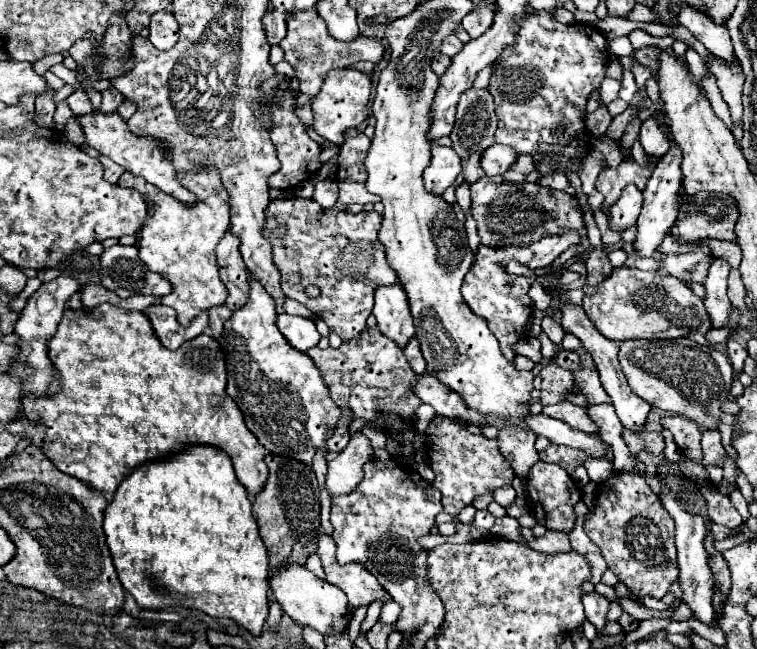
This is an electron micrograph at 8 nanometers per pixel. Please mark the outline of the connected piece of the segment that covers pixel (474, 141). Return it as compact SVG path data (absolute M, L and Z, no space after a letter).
M469 88L461 100L459 100L459 106L457 106L457 122L455 122L455 128L451 132L451 148L459 154L461 158L461 164L463 164L463 176L465 176L465 182L473 184L475 180L483 178L485 172L479 164L481 160L481 154L495 144L495 130L497 130L497 116L495 116L495 104L493 104L493 98L487 90L475 90L475 88Z

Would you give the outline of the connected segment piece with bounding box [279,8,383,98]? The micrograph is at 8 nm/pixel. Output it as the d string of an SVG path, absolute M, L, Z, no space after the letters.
M293 10L287 16L287 36L279 44L285 52L285 60L293 66L295 76L299 80L299 90L301 94L307 94L313 98L321 84L323 84L323 74L327 74L333 68L347 68L355 62L369 60L369 62L379 62L383 56L383 44L379 40L367 38L367 36L357 36L349 42L341 42L333 38L325 26L325 20L317 16L317 10Z

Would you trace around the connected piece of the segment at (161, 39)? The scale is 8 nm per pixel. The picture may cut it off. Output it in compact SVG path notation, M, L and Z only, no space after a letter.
M161 10L161 12L153 14L149 30L151 30L149 40L159 50L169 50L179 40L179 26L177 26L177 20L171 12Z

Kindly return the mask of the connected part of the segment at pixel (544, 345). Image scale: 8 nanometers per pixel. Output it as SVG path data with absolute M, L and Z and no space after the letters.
M541 332L537 338L539 338L539 342L541 342L541 354L543 354L543 358L545 358L545 360L551 360L551 358L555 356L555 352L557 352L557 346L547 338L545 332Z

